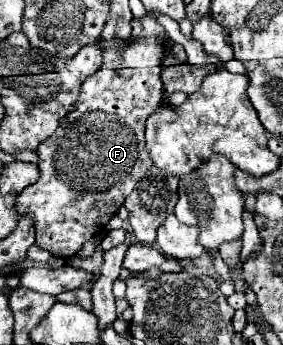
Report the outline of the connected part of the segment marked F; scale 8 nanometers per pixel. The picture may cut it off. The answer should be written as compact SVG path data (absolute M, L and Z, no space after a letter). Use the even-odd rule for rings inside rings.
M132 38L128 44L122 44L122 42L110 42L110 46L104 50L104 68L96 70L92 76L86 78L86 82L82 84L80 88L80 98L76 100L76 104L70 108L68 116L62 120L62 124L58 126L58 130L38 146L38 156L40 156L40 162L38 162L38 168L40 168L40 178L24 188L24 192L18 194L16 198L16 208L18 208L18 214L32 214L34 220L36 220L36 240L38 240L38 246L48 250L50 254L58 256L58 258L72 258L86 240L94 238L108 222L112 216L116 216L118 208L122 206L124 198L134 190L136 182L142 180L146 176L146 172L152 168L152 160L148 156L148 150L144 146L144 122L146 118L152 114L152 110L156 110L162 102L162 82L160 82L160 72L162 72L162 66L160 66L160 60L164 58L164 44L160 40L154 40L154 42L148 42L148 38L142 38L142 40L136 40Z

